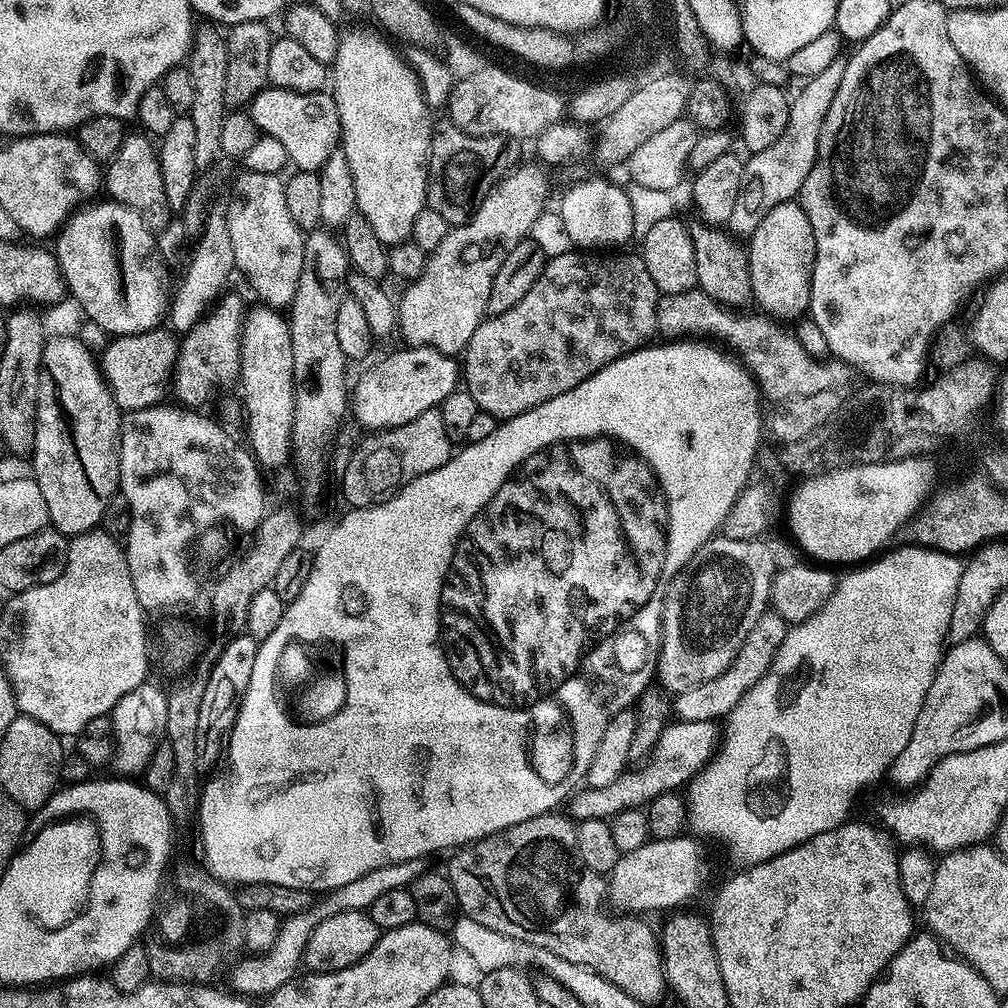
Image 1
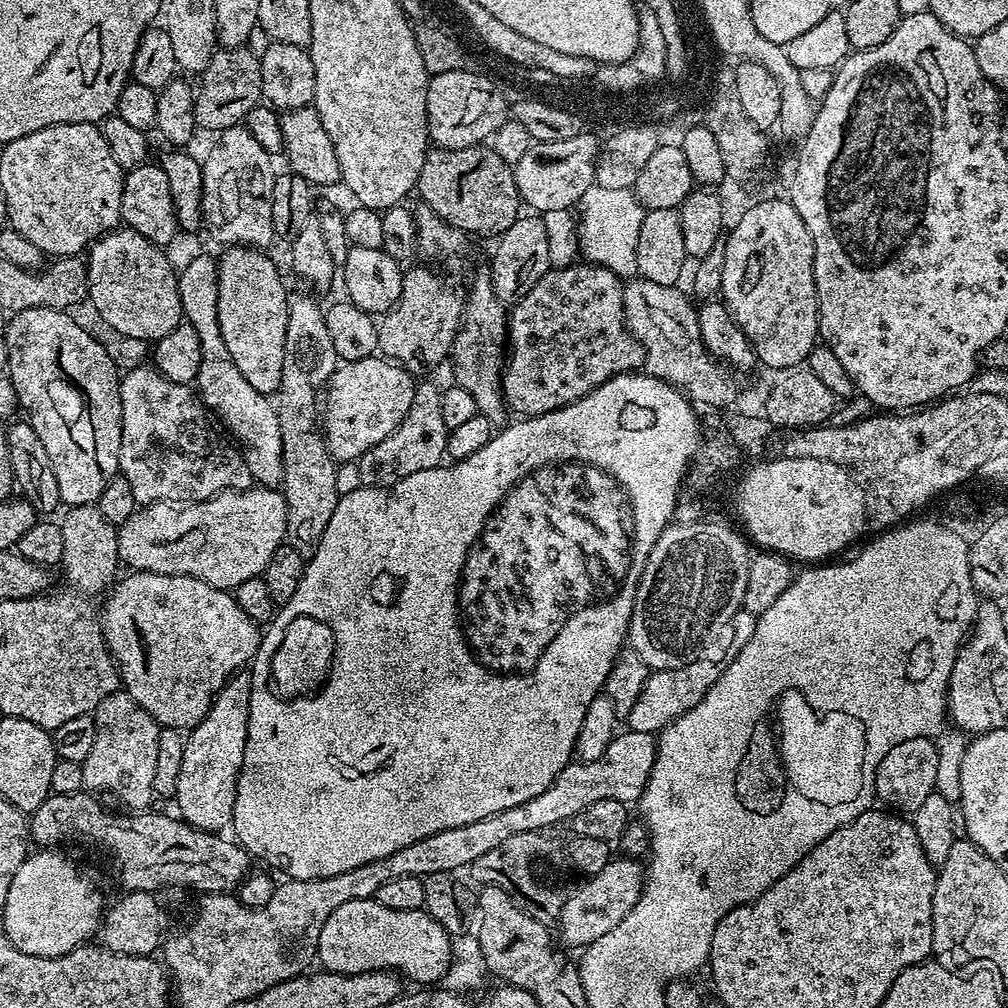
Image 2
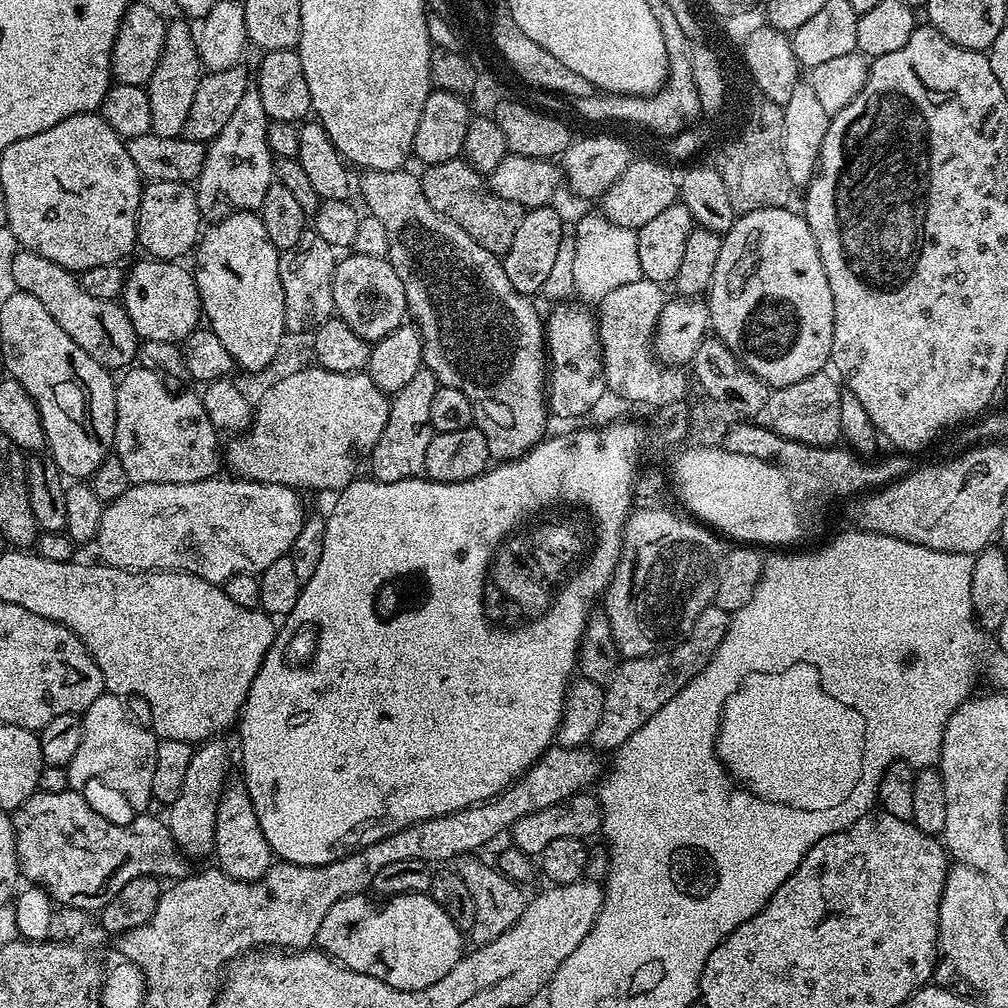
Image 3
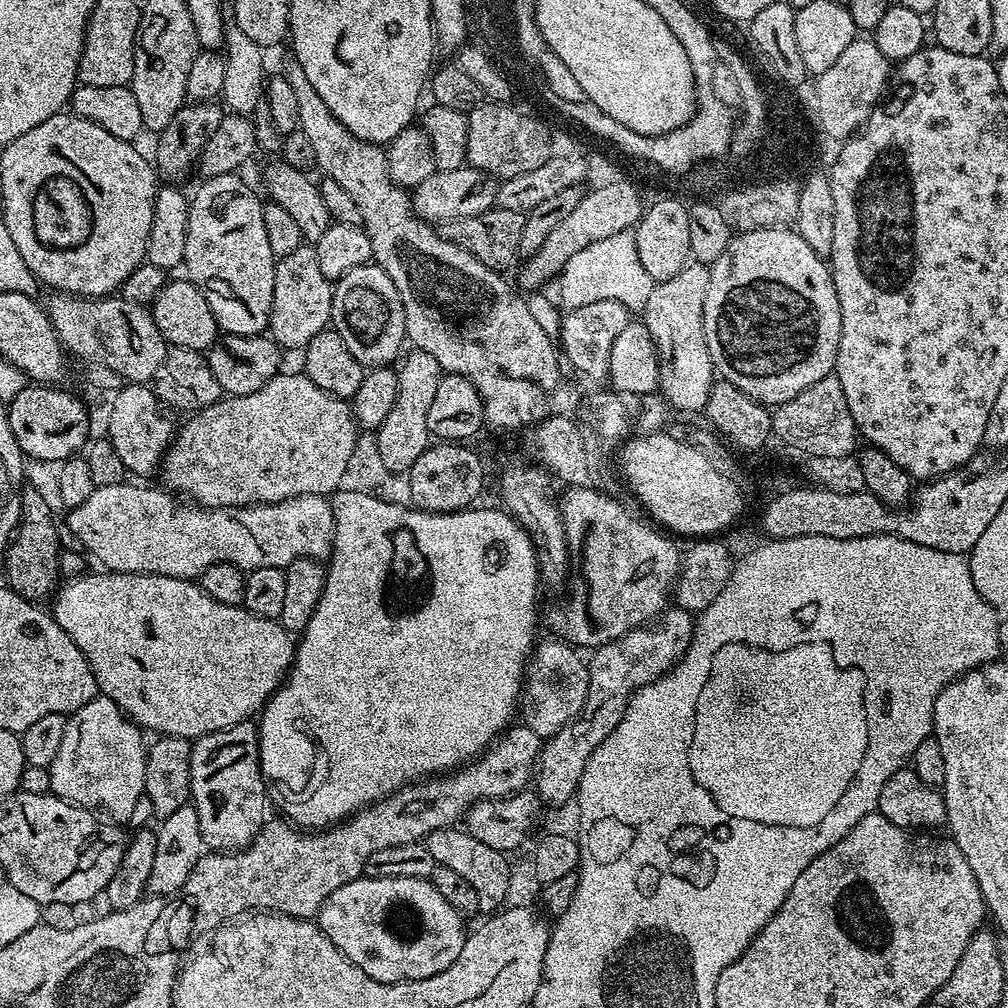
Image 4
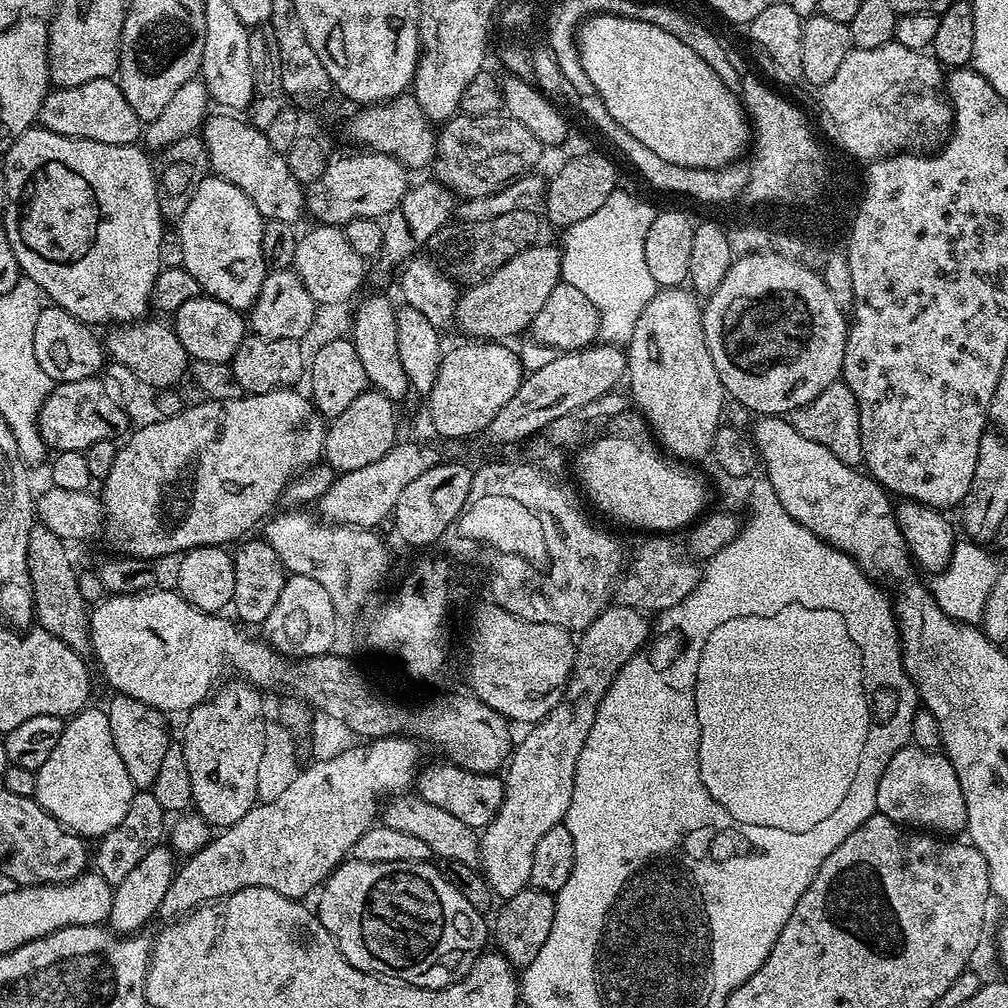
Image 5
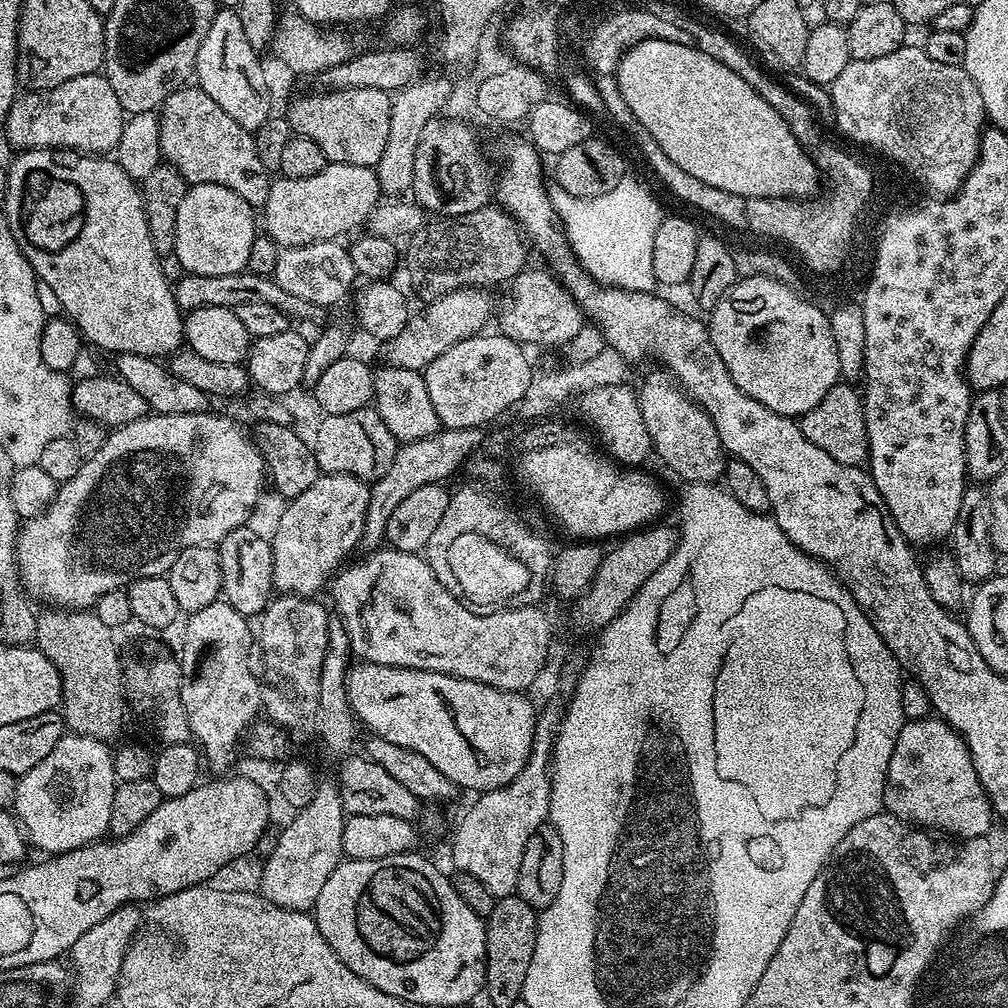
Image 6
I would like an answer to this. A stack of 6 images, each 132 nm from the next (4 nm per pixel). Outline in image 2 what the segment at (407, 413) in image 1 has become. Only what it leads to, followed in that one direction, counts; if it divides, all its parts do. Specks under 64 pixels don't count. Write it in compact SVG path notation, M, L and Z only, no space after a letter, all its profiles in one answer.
M373 354L361 360L346 360L337 367L326 385L326 395L322 400L322 431L328 453L337 462L343 460L359 461L382 438L386 438L406 418L410 410L410 402L414 402L414 390L417 381L412 373L406 371L395 360L389 360L380 354Z

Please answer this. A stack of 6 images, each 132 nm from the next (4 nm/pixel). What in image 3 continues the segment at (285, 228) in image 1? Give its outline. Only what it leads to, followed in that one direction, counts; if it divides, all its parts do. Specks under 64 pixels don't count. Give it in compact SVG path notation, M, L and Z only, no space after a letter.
M250 86L246 94L242 94L242 102L238 102L234 114L230 114L230 122L226 122L226 126L222 126L222 130L210 141L206 150L204 168L199 178L194 181L201 217L216 218L229 212L256 212L262 208L263 198L266 197L267 190L274 182L274 153L268 144L269 123L258 90Z

